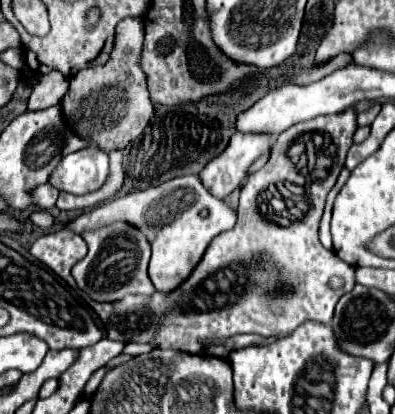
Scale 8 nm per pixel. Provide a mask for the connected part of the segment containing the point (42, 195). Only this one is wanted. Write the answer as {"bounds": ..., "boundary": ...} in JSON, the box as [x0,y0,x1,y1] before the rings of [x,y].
{"bounds":[33,182,59,210],"boundary":[[[49,182],[41,184],[39,188],[33,190],[33,198],[35,198],[35,206],[41,208],[41,210],[49,210],[55,206],[55,200],[57,200],[59,192],[57,188],[53,188]]]}

